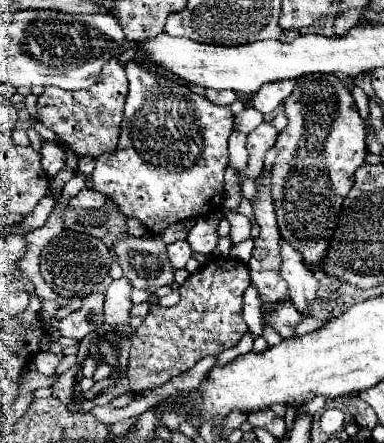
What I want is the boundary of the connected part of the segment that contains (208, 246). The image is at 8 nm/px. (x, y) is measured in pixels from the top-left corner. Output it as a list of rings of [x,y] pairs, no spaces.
[[[213,216],[197,218],[197,224],[193,226],[193,230],[187,236],[191,250],[205,254],[205,256],[213,254],[217,240],[219,240],[219,236],[217,236],[217,230],[215,230],[215,218]]]

